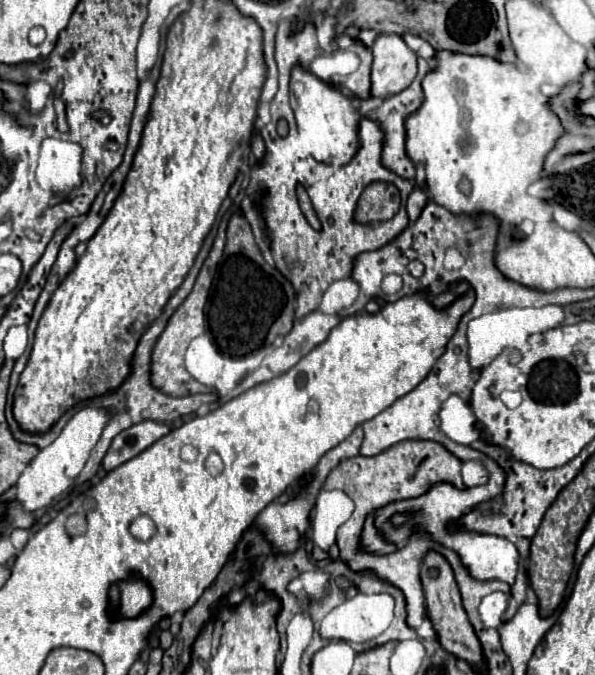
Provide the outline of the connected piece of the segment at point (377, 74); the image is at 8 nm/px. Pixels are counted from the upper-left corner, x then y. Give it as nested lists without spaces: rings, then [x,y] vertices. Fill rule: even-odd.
[[[380,34],[372,46],[372,96],[386,98],[410,86],[418,72],[418,56],[398,34]]]

